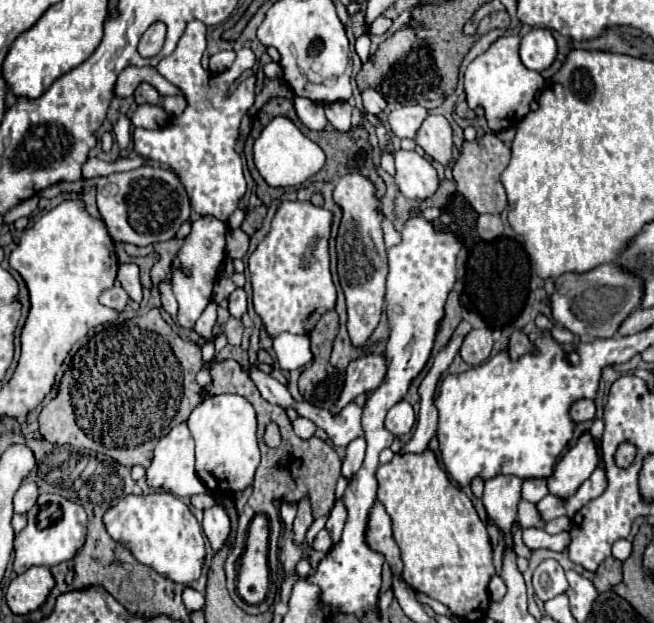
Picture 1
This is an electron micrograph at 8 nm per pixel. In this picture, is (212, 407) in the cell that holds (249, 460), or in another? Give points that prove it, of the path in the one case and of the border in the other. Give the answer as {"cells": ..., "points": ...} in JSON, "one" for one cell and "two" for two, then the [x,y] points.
{"cells":"one","points":[[231,435]]}

